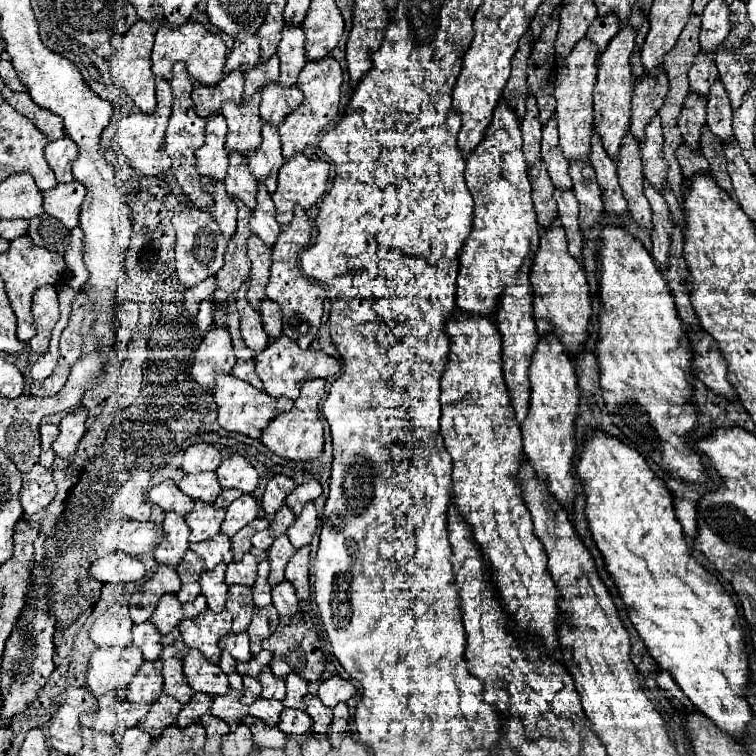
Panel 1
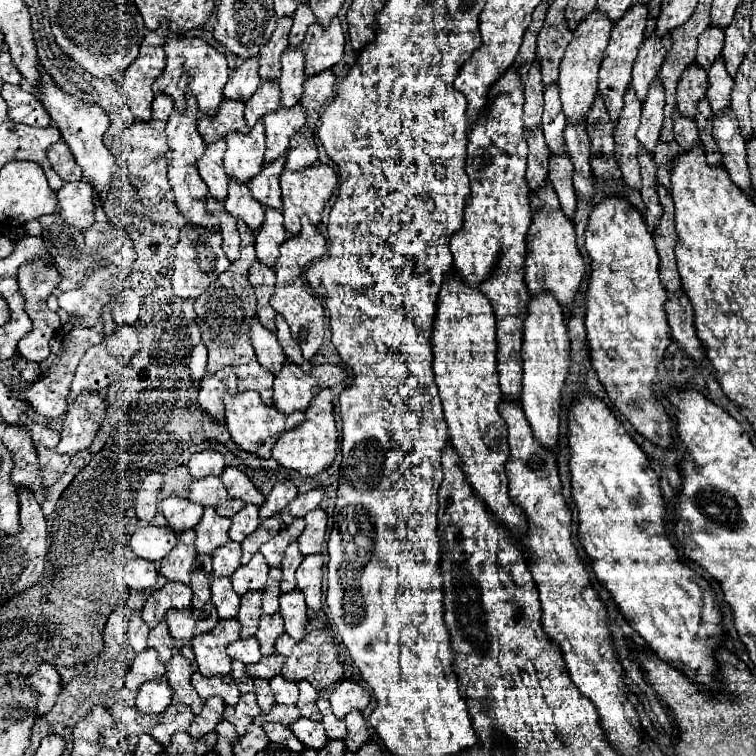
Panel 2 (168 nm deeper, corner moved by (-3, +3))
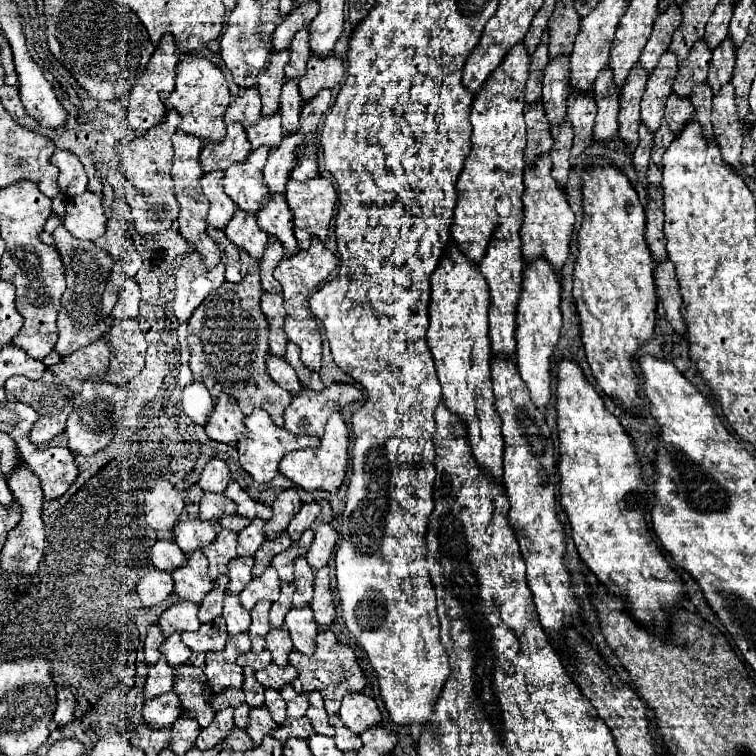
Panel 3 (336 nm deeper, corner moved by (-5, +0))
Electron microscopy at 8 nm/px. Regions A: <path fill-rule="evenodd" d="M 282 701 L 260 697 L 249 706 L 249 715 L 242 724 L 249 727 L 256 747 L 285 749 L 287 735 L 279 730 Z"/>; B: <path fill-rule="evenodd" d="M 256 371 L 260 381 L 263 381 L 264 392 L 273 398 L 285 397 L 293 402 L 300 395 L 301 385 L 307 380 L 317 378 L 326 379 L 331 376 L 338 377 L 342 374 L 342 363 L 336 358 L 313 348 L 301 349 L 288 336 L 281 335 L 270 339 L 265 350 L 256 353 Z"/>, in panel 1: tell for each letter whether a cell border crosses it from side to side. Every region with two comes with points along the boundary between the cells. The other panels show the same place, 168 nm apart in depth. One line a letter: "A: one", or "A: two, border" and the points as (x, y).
A: two, border (249, 715), (257, 717), (269, 725), (277, 726)
B: one

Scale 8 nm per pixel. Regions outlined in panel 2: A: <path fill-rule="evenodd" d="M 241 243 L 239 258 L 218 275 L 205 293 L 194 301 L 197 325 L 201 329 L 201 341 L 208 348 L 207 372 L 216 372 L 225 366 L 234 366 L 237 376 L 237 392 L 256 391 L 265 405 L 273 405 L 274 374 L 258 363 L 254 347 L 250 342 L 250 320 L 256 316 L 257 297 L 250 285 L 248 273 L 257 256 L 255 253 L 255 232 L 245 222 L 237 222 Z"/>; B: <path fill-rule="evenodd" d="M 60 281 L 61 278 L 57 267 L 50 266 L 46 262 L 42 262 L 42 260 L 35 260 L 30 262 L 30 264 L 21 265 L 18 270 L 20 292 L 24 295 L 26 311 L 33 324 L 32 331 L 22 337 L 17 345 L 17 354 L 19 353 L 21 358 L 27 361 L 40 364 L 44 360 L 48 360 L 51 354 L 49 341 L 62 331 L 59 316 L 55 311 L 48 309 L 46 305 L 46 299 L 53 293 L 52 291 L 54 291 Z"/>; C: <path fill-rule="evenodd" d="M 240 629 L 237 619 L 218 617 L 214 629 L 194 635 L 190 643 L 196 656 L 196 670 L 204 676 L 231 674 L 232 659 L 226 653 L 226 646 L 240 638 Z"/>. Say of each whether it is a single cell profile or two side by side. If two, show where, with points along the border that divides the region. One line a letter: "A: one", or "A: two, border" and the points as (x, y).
A: one
B: one
C: one

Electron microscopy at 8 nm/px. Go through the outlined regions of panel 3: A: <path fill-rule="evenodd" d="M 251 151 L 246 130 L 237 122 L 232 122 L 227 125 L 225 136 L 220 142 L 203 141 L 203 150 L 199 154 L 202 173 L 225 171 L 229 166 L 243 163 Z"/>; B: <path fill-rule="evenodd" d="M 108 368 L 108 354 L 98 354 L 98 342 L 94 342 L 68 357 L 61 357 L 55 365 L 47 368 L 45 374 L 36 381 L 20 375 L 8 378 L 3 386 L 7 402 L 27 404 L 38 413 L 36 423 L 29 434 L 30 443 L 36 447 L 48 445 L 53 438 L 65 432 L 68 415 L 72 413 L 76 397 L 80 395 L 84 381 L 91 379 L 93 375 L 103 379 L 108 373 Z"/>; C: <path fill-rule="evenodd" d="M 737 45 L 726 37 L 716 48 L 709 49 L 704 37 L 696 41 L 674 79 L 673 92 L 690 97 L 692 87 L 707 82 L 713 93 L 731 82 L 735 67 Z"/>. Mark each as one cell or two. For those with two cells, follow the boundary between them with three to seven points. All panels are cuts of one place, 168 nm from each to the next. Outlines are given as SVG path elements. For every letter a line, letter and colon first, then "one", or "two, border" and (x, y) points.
A: one
B: one
C: two, border (713, 49), (706, 74), (707, 81)

